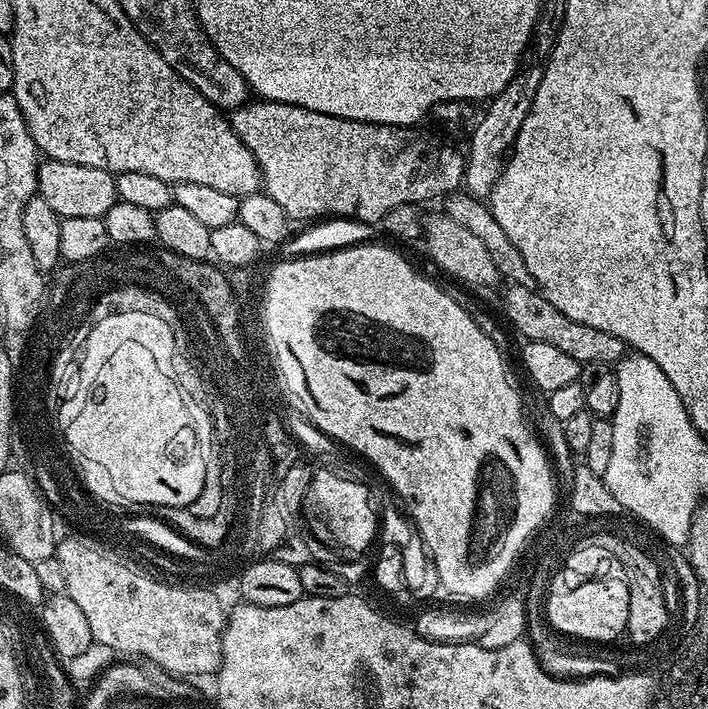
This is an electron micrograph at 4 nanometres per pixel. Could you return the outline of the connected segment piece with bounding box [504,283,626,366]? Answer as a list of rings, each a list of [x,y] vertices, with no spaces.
[[[526,284],[507,285],[504,292],[504,312],[508,315],[507,323],[517,328],[524,335],[525,341],[546,342],[558,350],[570,354],[580,365],[604,363],[615,365],[626,354],[626,345],[622,338],[614,338],[614,334],[606,334],[606,330],[597,330],[595,326],[585,326],[582,322],[574,322],[574,318],[566,318],[562,310],[550,306],[544,293]]]

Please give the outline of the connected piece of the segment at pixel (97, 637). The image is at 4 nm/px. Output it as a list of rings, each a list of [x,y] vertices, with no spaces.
[[[68,536],[57,543],[55,555],[66,578],[64,592],[74,598],[82,614],[86,614],[93,641],[102,646],[110,646],[116,654],[129,652],[132,656],[144,656],[140,658],[173,672],[176,676],[211,677],[220,667],[226,623],[226,607],[224,608],[223,602],[216,597],[217,593],[210,589],[190,589],[176,582],[164,584],[154,578],[134,574],[134,571],[116,562],[100,548],[99,550],[76,536]]]

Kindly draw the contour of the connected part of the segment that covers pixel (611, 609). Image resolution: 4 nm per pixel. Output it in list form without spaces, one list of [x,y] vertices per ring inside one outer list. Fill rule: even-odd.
[[[623,579],[619,580],[584,580],[581,584],[557,590],[552,602],[552,620],[559,625],[560,633],[583,641],[600,642],[600,640],[616,640],[627,633],[630,594]]]

